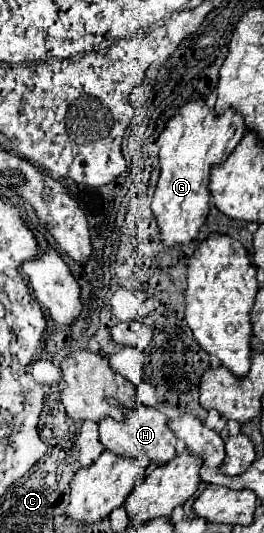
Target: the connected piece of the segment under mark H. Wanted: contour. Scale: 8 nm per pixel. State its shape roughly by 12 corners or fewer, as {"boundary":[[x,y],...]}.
{"boundary":[[149,405],[125,421],[101,419],[101,443],[117,455],[175,457],[165,413]]}

